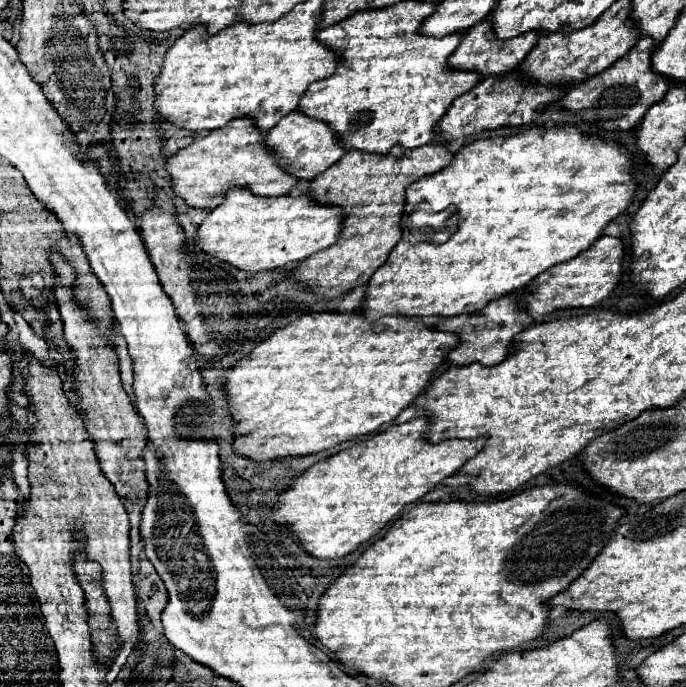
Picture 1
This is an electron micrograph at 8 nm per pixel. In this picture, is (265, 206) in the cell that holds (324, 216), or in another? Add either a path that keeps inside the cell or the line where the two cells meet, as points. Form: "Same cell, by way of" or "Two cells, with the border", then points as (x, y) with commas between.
Same cell, by way of (294, 212), (284, 212), (268, 201)

